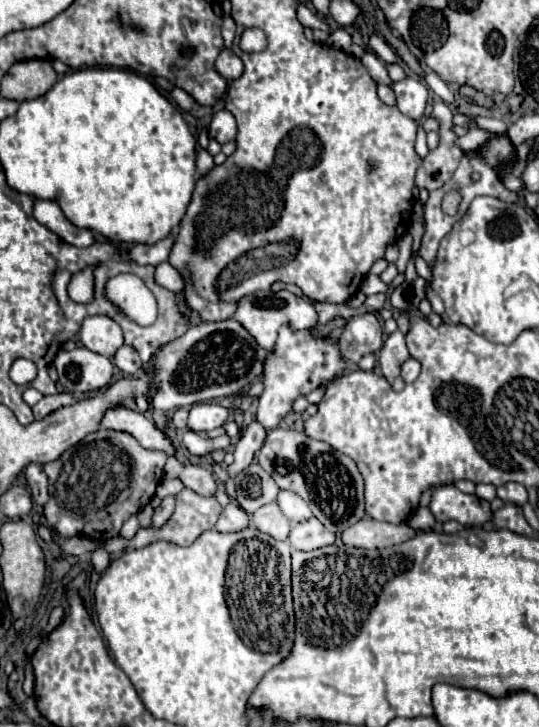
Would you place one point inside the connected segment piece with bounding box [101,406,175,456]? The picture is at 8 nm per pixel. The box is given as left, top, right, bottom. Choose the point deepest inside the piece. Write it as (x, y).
(138, 425)

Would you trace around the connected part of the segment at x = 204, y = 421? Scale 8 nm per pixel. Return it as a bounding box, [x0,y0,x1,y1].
[187,402,229,432]

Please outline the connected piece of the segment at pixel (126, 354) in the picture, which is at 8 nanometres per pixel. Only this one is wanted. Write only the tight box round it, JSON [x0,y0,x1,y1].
[113,346,141,374]

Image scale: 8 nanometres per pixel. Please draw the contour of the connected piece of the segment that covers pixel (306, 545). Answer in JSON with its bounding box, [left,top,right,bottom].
[289,518,335,550]

